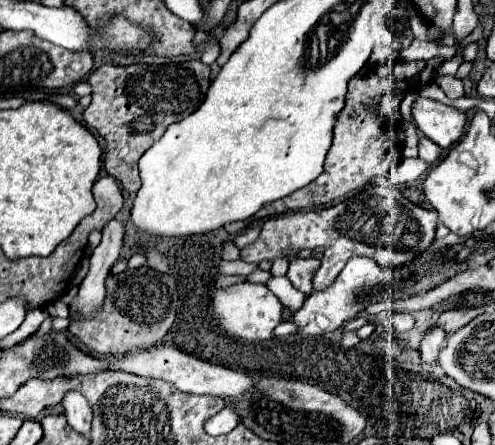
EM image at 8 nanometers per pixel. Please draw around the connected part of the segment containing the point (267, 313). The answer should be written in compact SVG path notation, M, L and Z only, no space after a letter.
M248 280L230 284L226 288L216 288L212 296L212 310L214 310L214 318L218 326L226 334L244 342L270 340L274 336L274 328L282 322L282 306L278 298L266 286L254 284Z

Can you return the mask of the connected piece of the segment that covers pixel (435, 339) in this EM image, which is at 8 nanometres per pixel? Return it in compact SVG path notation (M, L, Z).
M432 328L432 332L428 332L422 340L422 346L420 346L420 358L424 364L432 364L438 360L438 352L444 344L444 338L446 338L446 330L442 328Z

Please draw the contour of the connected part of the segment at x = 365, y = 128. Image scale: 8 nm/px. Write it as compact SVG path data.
M392 64L376 66L366 78L352 78L348 84L346 106L342 108L336 128L334 128L334 144L330 146L330 150L326 154L326 168L324 168L322 176L318 176L318 180L308 184L306 188L292 192L290 196L286 196L286 200L278 200L278 204L266 204L266 208L262 208L262 212L258 212L258 216L252 216L252 218L262 220L268 216L286 214L286 212L300 210L306 206L330 204L332 200L336 200L356 188L362 188L364 184L370 184L372 176L382 176L382 174L394 172L400 162L400 156L402 156L400 144L396 140L394 128L390 128L388 124L376 124L374 112L378 110L378 106L374 102L380 102L388 90L402 88L402 86L406 86L406 80L396 78L392 74Z

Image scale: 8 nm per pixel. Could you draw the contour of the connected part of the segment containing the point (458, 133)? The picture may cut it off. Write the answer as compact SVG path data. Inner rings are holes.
M416 98L412 104L414 126L442 148L452 146L464 134L466 114L428 98Z

